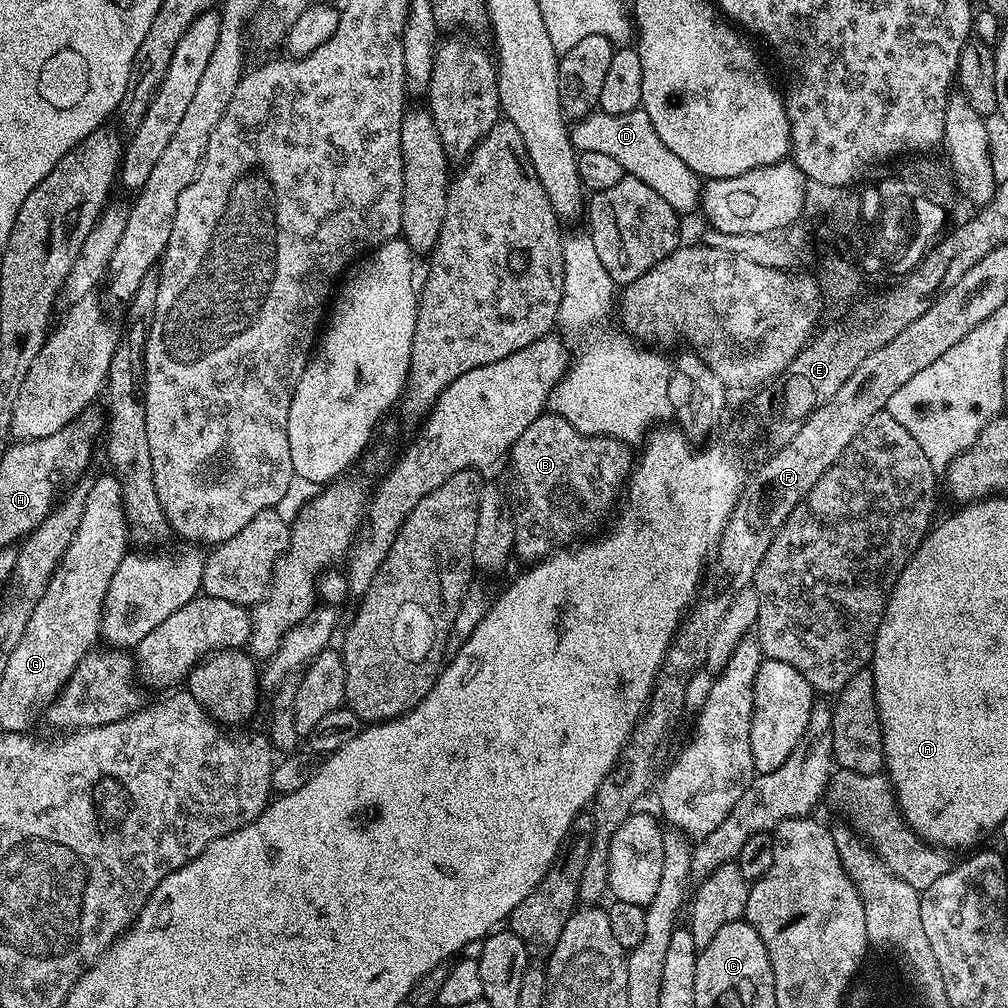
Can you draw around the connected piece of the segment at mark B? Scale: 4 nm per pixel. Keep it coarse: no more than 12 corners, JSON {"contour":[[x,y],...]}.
{"contour":[[539,416],[510,449],[515,555],[579,541],[634,452]]}

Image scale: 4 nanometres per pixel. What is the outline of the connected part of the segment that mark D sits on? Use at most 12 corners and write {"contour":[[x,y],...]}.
{"contour":[[593,110],[570,128],[678,214],[700,208],[702,178],[643,110]]}

